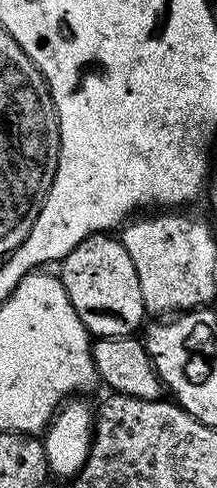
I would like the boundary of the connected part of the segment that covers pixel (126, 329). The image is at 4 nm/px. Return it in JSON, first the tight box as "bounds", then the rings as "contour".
{"bounds":[58,235,144,337],"contour":[[[114,235],[86,236],[63,259],[58,278],[65,286],[65,294],[69,294],[73,310],[77,310],[77,318],[81,318],[92,337],[135,336],[138,328],[140,331],[144,327],[141,282],[137,282],[137,270],[129,259],[129,250]]]}

